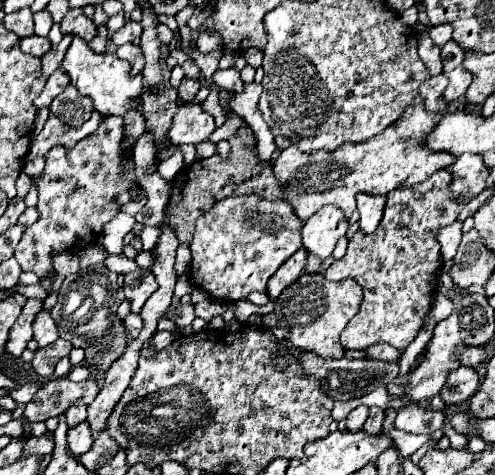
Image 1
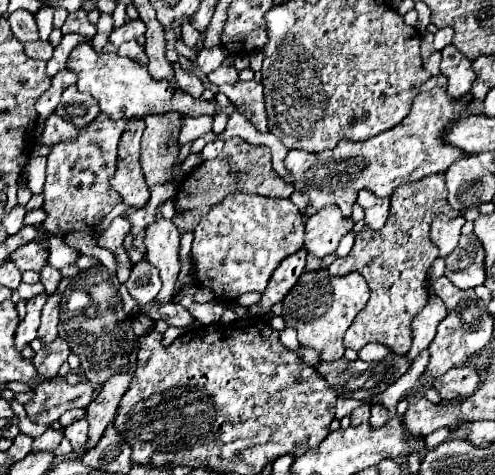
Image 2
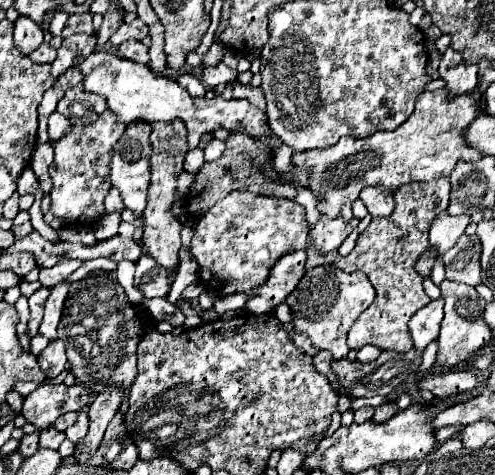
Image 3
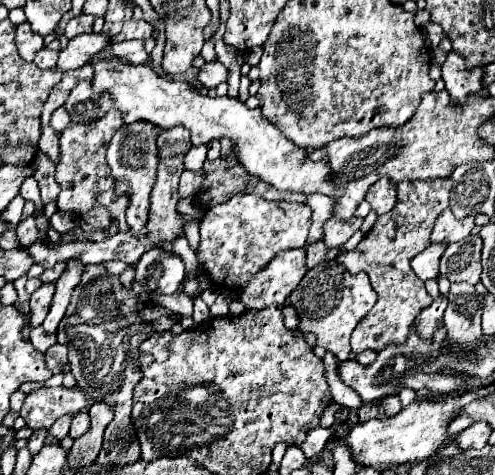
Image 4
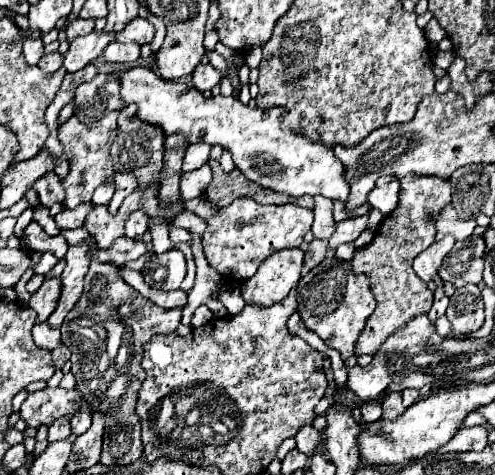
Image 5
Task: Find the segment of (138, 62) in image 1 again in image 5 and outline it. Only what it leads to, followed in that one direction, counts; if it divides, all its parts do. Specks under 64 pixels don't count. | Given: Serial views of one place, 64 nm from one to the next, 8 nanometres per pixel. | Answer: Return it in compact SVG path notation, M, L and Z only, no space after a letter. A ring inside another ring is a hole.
M110 42L104 52L102 52L106 62L116 62L116 64L132 64L140 58L140 46L138 44L120 44L120 42Z

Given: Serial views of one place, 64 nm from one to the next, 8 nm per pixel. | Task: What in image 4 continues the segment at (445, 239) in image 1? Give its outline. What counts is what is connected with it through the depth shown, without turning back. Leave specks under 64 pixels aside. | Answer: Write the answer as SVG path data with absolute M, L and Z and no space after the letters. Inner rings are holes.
M446 208L438 220L436 220L436 226L434 226L434 232L432 232L432 242L458 242L458 240L464 240L466 236L470 236L474 228L474 218L464 218L464 220L458 220L450 208Z

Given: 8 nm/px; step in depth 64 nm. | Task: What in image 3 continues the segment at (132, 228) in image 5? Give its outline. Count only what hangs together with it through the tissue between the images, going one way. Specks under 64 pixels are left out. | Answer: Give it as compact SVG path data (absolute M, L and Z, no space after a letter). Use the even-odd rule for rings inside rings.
M132 122L126 126L124 136L120 138L120 144L112 150L112 160L110 160L110 178L112 186L116 186L124 198L124 204L128 210L132 210L138 218L142 218L144 208L146 208L146 194L148 194L148 156L152 156L152 146L148 144L148 136L152 132L152 126L148 122Z

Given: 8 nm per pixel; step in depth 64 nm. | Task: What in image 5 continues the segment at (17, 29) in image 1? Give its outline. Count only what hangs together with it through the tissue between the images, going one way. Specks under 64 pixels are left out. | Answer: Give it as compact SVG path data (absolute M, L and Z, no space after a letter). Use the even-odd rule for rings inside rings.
M22 38L24 40L24 56L30 66L36 66L40 56L44 54L44 44L42 40L32 40L32 38Z

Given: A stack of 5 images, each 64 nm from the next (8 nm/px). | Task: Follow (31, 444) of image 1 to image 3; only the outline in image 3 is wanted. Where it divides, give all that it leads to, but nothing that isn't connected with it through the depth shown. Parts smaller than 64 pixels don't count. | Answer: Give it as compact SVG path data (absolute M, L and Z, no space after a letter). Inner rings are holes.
M46 428L40 432L40 448L52 448L58 450L58 446L62 444L66 436L62 432L58 432L56 428Z

